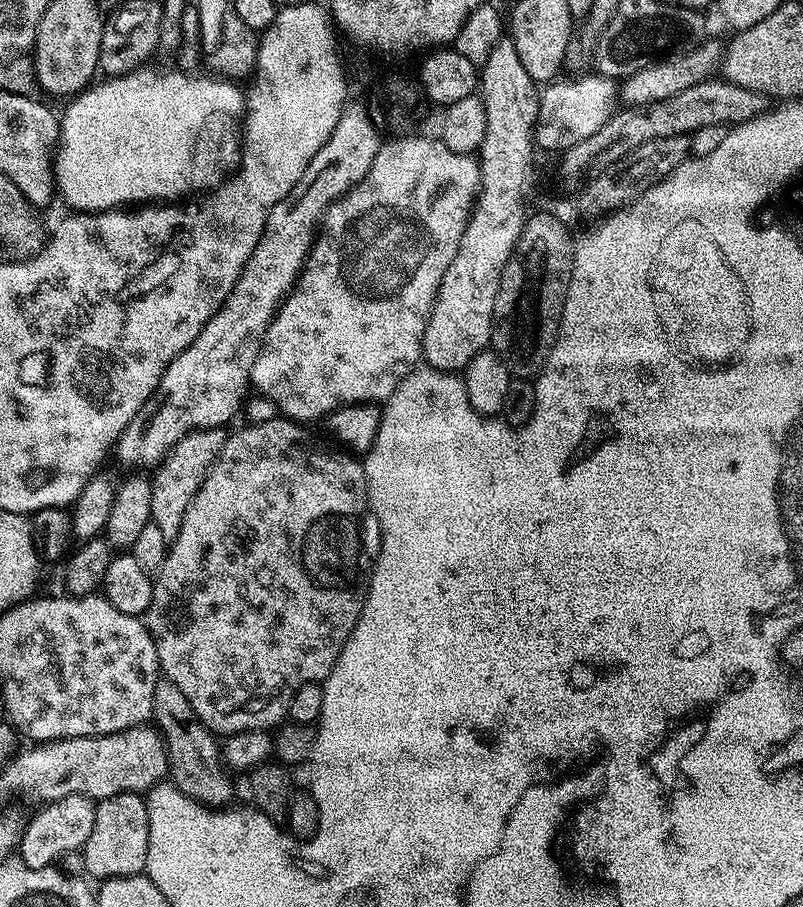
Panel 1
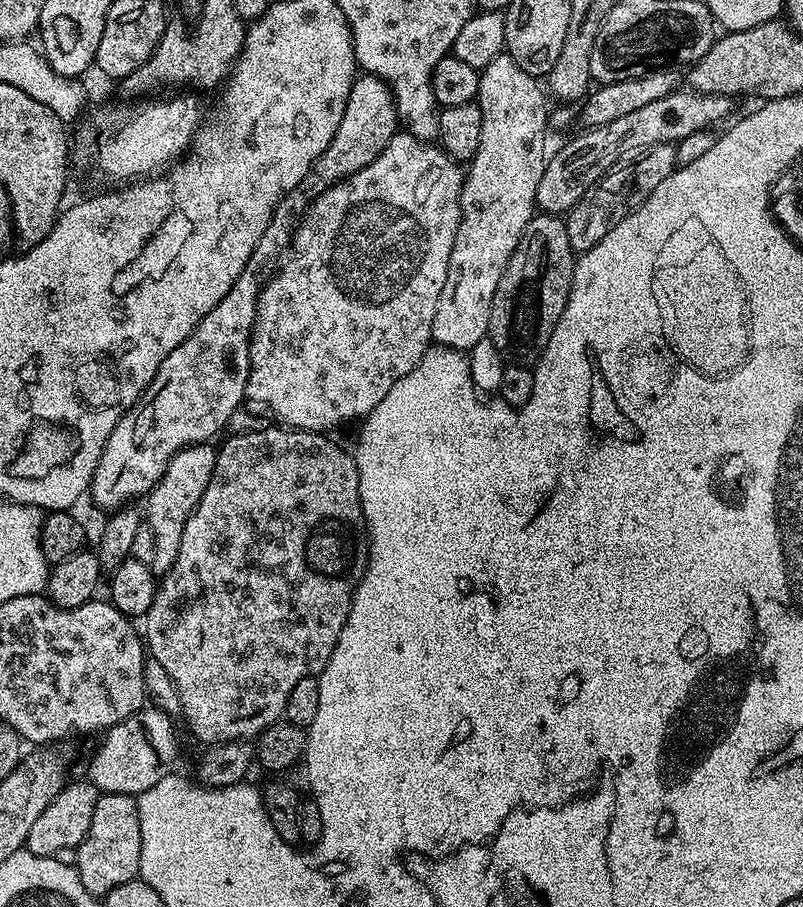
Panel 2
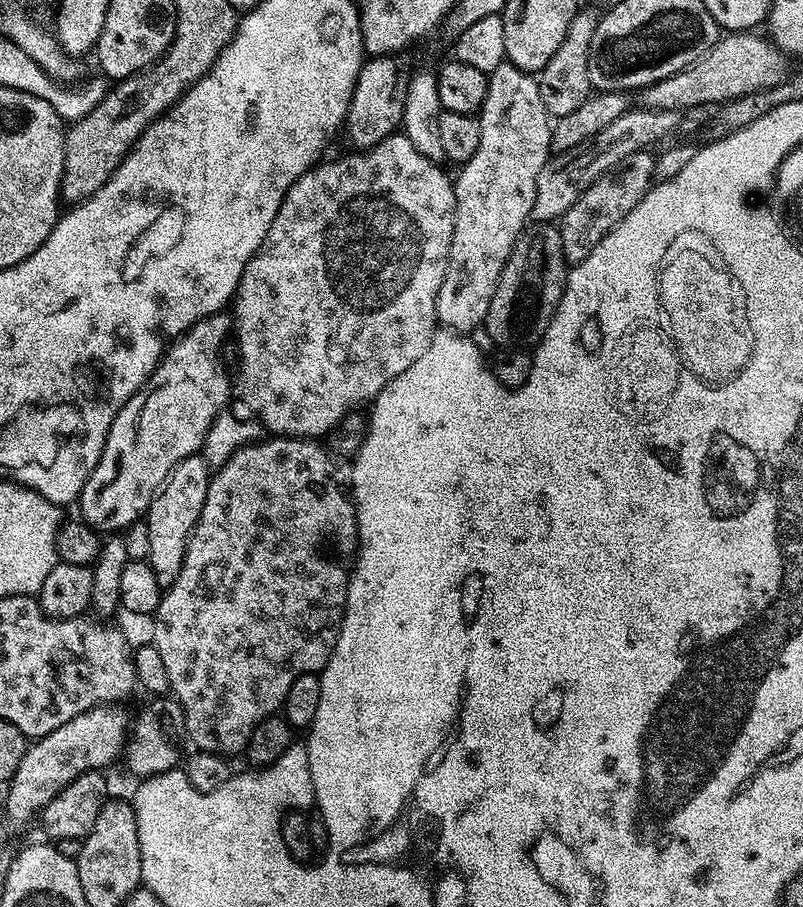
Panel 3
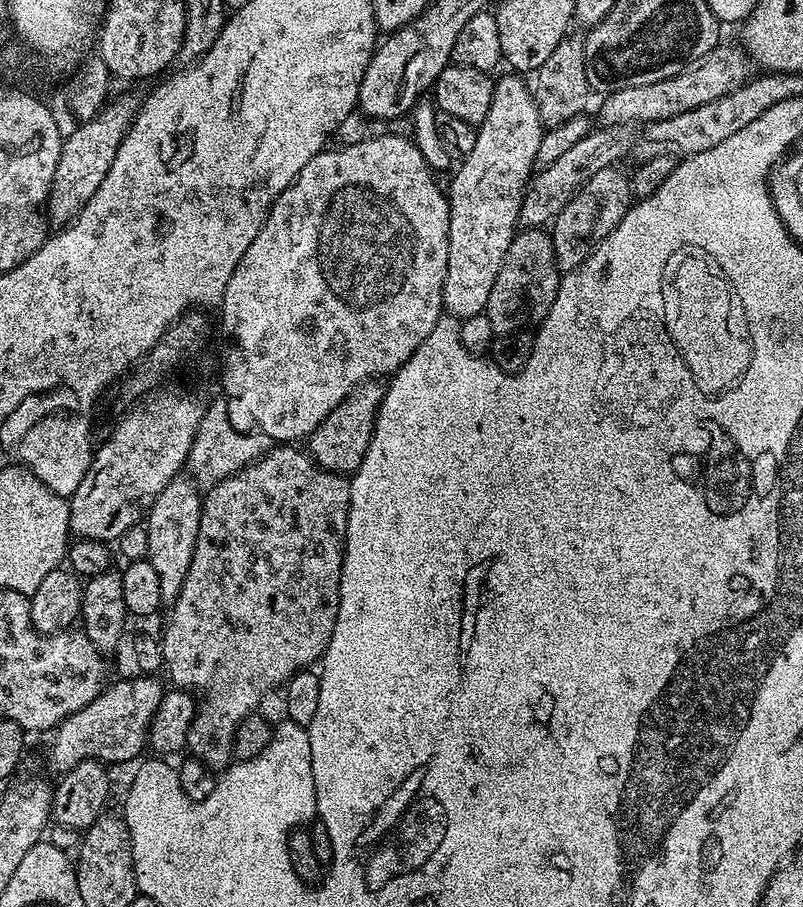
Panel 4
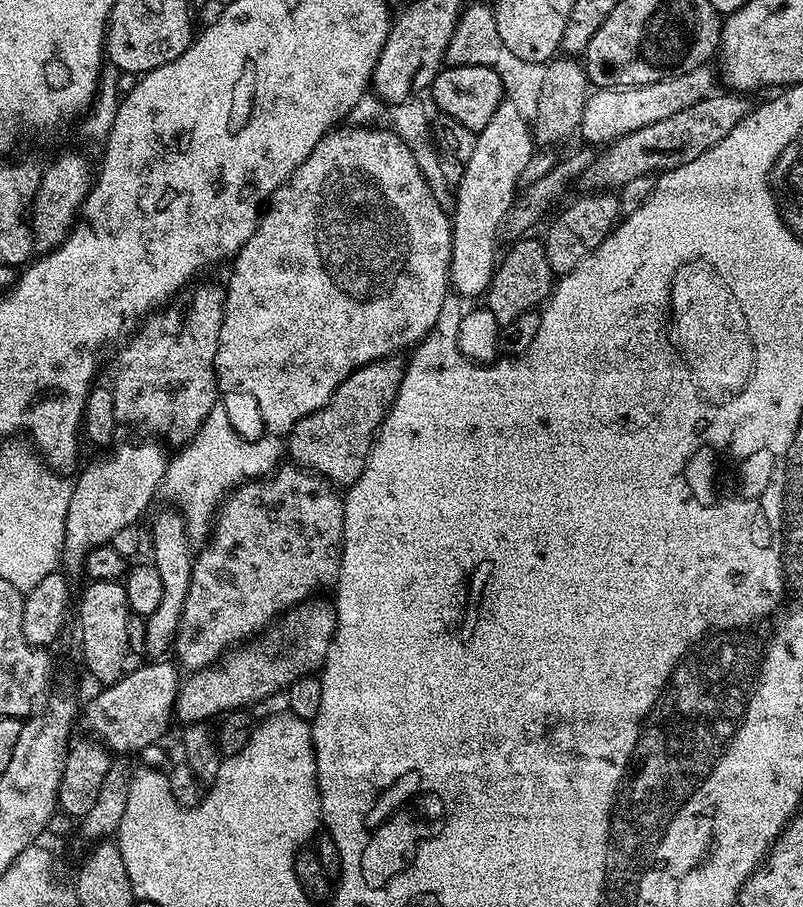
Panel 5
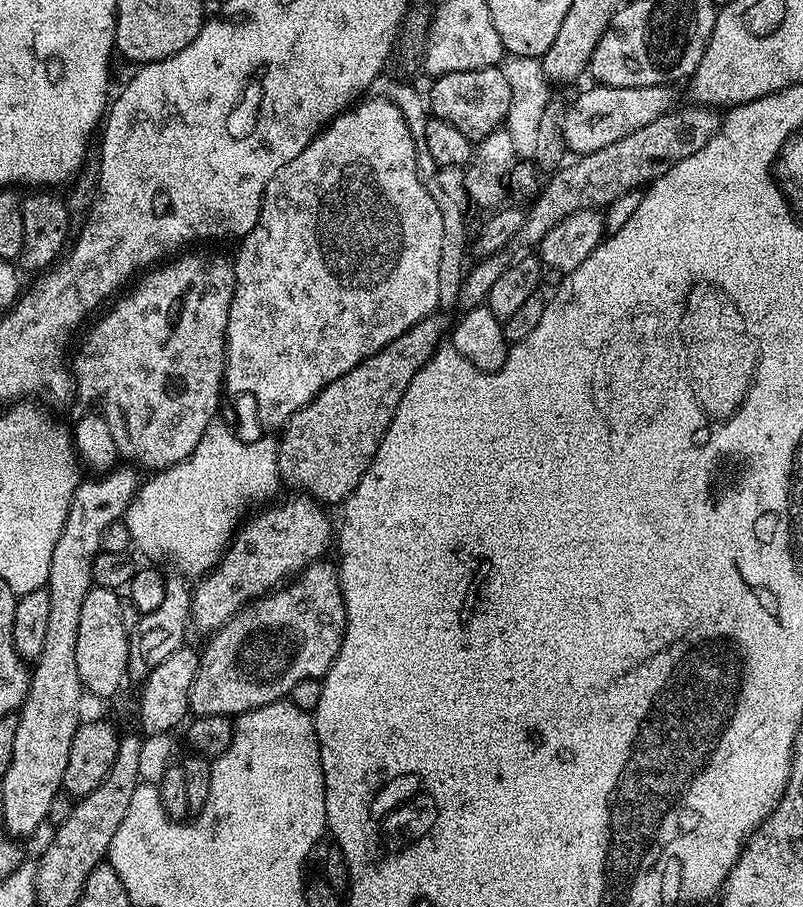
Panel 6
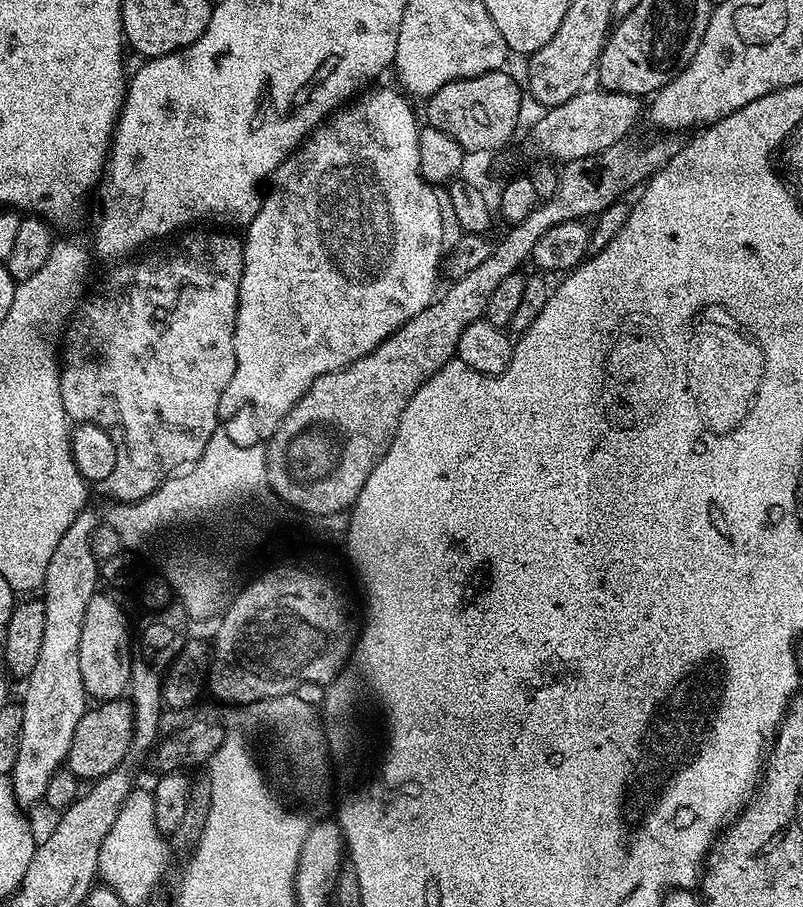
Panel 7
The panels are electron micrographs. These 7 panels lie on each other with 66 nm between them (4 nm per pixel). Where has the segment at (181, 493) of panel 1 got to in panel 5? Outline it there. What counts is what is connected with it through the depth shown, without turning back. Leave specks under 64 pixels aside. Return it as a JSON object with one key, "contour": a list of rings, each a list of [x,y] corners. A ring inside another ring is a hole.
{"contour":[[[165,507],[165,512],[160,512],[152,520],[152,556],[150,563],[158,570],[158,575],[162,577],[162,599],[158,602],[154,614],[150,614],[143,621],[142,631],[145,634],[145,640],[142,643],[142,649],[148,658],[160,658],[165,655],[164,651],[173,647],[176,631],[182,618],[182,606],[186,606],[186,593],[190,591],[190,578],[192,577],[192,562],[194,559],[194,544],[188,538],[188,524],[184,520],[183,514],[175,507]]]}

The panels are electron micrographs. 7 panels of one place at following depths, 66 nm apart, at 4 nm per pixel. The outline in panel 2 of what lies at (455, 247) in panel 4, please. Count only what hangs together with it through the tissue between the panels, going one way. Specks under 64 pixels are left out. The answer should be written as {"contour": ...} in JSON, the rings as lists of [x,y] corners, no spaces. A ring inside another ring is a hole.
{"contour":[[[496,56],[490,66],[479,69],[479,74],[478,103],[482,110],[482,142],[478,142],[478,150],[466,168],[464,185],[460,191],[460,225],[454,238],[454,250],[450,250],[446,286],[442,286],[438,310],[434,310],[432,323],[433,341],[441,348],[457,350],[471,350],[480,339],[488,336],[494,290],[498,290],[498,282],[526,226],[537,211],[536,191],[546,163],[544,131],[549,131],[550,128],[550,104],[544,101],[546,92],[541,81],[526,74],[526,70],[522,70],[522,66],[518,66],[512,56]]]}

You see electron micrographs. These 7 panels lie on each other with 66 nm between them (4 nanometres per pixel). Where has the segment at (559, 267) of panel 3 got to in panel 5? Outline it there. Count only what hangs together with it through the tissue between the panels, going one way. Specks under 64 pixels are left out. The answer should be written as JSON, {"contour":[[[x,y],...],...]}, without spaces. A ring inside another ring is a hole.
{"contour":[[[521,238],[511,245],[508,253],[503,253],[502,259],[497,263],[496,270],[492,274],[492,281],[486,293],[486,307],[492,311],[494,318],[500,326],[514,322],[522,314],[539,309],[552,295],[554,287],[554,273],[550,262],[546,262],[546,250],[539,239]]]}

